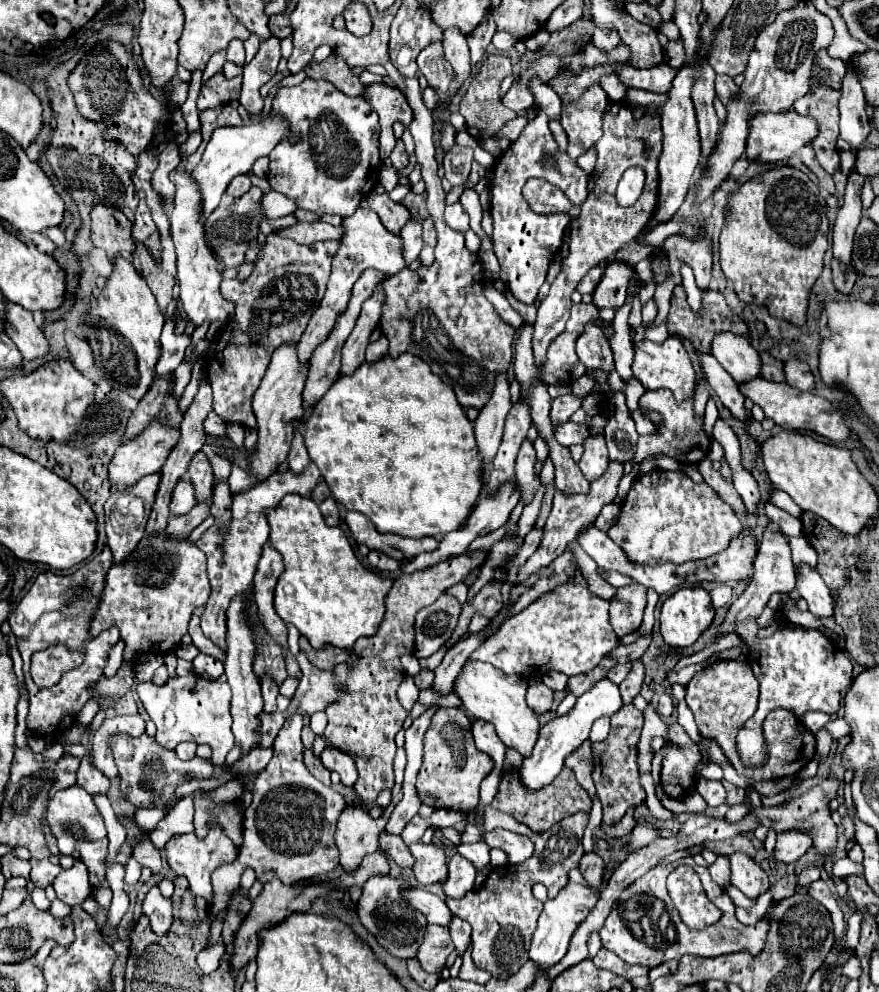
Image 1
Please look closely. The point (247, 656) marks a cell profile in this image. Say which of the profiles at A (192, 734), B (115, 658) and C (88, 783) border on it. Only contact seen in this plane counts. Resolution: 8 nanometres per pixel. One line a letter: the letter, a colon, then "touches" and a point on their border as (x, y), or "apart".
A: touches (231, 713)
B: apart
C: apart

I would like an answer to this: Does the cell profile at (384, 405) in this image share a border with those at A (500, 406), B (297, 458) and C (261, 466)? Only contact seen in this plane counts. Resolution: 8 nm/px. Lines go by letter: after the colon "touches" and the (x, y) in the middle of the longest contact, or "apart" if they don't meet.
A: touches (477, 448)
B: touches (305, 445)
C: touches (293, 422)

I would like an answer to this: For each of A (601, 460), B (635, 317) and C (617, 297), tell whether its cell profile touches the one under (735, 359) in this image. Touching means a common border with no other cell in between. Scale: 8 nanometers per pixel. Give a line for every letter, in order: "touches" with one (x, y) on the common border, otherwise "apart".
A: apart
B: apart
C: apart

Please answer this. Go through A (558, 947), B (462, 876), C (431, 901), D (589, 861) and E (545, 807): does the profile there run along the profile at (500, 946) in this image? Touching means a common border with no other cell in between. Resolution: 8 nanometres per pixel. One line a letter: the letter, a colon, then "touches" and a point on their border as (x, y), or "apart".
A: touches (542, 907)
B: touches (460, 896)
C: touches (448, 908)
D: touches (579, 859)
E: touches (557, 822)

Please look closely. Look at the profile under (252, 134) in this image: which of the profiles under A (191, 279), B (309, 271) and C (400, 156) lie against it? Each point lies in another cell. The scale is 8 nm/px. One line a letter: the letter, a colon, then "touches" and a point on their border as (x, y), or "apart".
A: touches (199, 194)
B: apart
C: apart

